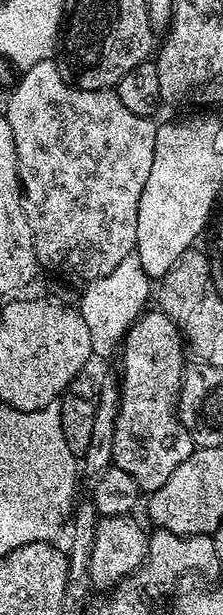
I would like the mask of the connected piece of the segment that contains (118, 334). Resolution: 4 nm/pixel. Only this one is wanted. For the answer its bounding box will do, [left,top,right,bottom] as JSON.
[80,254,152,357]

